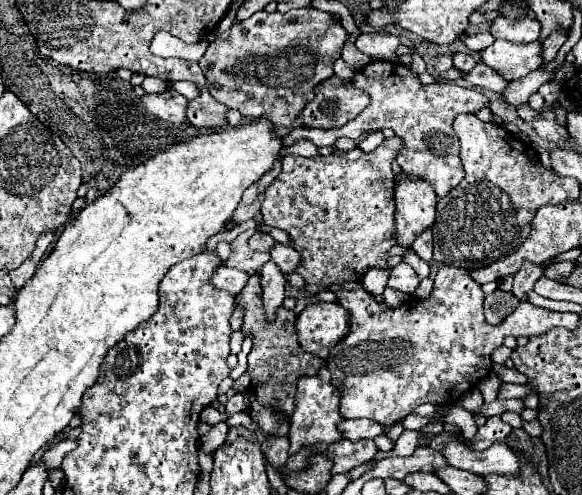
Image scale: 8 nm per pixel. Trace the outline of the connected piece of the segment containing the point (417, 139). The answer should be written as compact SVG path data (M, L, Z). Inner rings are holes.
M371 61L363 69L359 69L353 77L353 85L361 91L365 91L371 99L371 103L357 115L353 121L339 129L321 131L321 129L307 129L297 127L291 129L281 141L285 147L297 143L299 139L309 139L317 147L329 147L339 137L351 137L359 139L365 131L379 131L379 129L393 129L395 135L403 139L403 147L397 155L397 163L407 175L413 175L421 181L427 181L437 197L447 195L457 183L463 179L465 171L461 171L461 159L459 159L459 143L457 135L453 131L453 119L461 113L477 113L483 107L489 107L489 97L477 89L461 87L449 81L437 81L433 85L423 85L419 81L419 75L401 63L391 61Z

